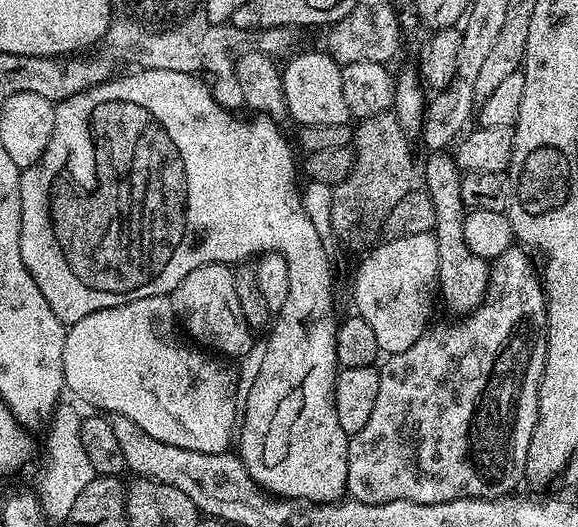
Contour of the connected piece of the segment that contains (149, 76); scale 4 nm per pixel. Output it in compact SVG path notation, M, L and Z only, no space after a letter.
M137 70L134 76L118 75L94 88L83 90L71 98L60 101L55 107L55 130L47 150L40 162L24 169L21 174L21 237L19 250L23 254L23 266L35 278L35 286L47 298L47 306L55 310L55 318L66 326L87 318L99 310L123 306L139 298L164 296L172 293L175 286L191 270L208 264L228 264L236 266L252 261L262 254L277 252L287 262L287 302L283 302L280 312L276 313L273 329L269 332L269 341L265 344L265 357L260 357L258 377L251 394L247 397L245 411L239 420L239 455L245 463L247 474L265 489L270 496L287 500L300 500L311 504L331 504L340 501L346 495L347 450L349 436L339 426L339 418L333 405L333 387L337 381L339 365L335 354L337 324L333 320L333 268L329 265L329 252L325 249L326 241L311 226L307 210L303 210L301 188L297 184L297 164L293 161L293 152L285 142L278 125L268 118L257 120L236 120L232 111L215 102L210 92L210 85L200 75L176 73L175 70Z

